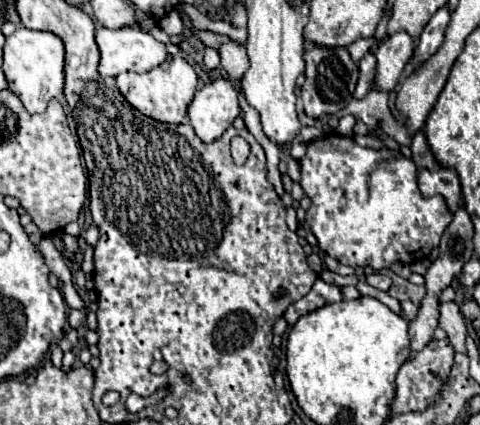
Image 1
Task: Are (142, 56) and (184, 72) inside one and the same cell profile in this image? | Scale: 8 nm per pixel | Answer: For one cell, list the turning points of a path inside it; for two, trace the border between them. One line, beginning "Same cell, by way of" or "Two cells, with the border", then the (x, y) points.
Two cells, with the border (115, 78), (120, 73), (126, 71), (133, 71), (134, 73), (151, 71), (154, 67), (158, 67), (160, 63), (163, 63), (169, 56)

